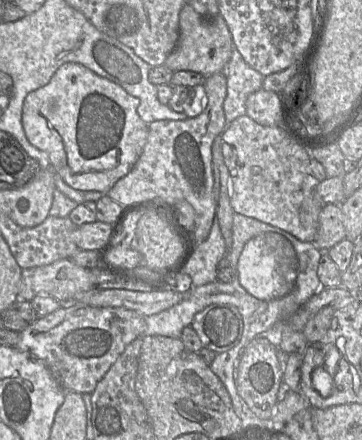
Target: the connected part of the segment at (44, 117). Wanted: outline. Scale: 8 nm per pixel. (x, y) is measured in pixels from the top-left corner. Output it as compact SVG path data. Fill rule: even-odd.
M67 62L57 69L45 86L27 94L23 102L21 122L29 143L37 149L47 153L50 167L68 186L82 192L97 191L102 194L106 194L120 178L129 173L142 154L146 144L148 137L148 124L145 123L137 114L138 106L139 99L128 94L118 84L98 76L96 73L81 64Z

